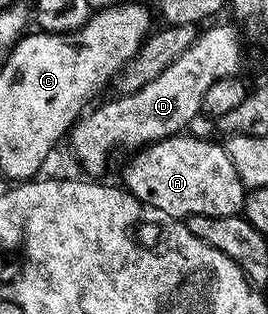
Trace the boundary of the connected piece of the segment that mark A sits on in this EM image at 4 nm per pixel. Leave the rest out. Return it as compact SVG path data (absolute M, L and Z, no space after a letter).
M187 136L166 137L138 150L123 169L122 188L133 194L140 206L148 205L164 213L167 219L186 219L193 215L240 216L245 186L226 148L203 137Z

